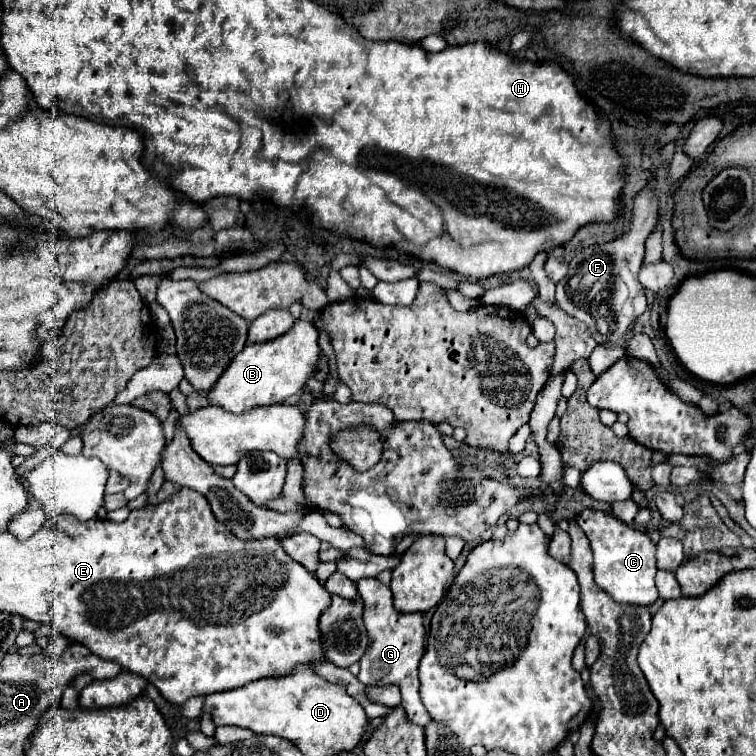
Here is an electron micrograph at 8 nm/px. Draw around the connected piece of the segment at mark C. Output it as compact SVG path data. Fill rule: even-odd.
M583 510L577 516L577 522L585 530L593 548L593 574L597 586L607 590L607 594L617 602L633 602L641 606L653 604L659 594L655 586L655 544L651 542L651 538L643 530L627 526L613 514L605 514L599 510Z

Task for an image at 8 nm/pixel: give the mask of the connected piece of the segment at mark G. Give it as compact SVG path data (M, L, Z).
M363 578L357 582L357 590L365 602L365 626L369 630L371 644L367 652L361 658L361 670L359 670L359 682L365 686L391 686L397 684L403 694L401 706L405 708L405 716L409 722L415 722L419 726L427 726L429 714L421 706L423 702L419 700L419 678L417 678L417 666L419 660L425 652L425 626L423 626L423 616L419 612L413 614L403 614L397 612L393 606L393 596L391 590L381 584L377 578Z

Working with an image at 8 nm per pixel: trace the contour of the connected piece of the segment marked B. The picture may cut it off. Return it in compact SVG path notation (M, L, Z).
M297 320L287 334L275 340L261 344L247 344L245 350L233 358L229 368L217 380L215 388L207 392L207 400L235 414L257 406L283 404L289 396L305 388L309 378L315 376L319 354L321 348L315 326L309 320Z

